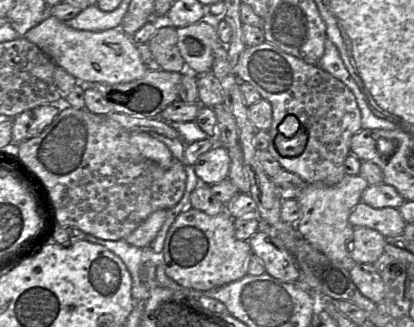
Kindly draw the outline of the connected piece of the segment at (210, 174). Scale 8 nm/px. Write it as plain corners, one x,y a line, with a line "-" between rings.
216,144
199,156
193,167
200,183
213,185
228,178
230,163
228,150

